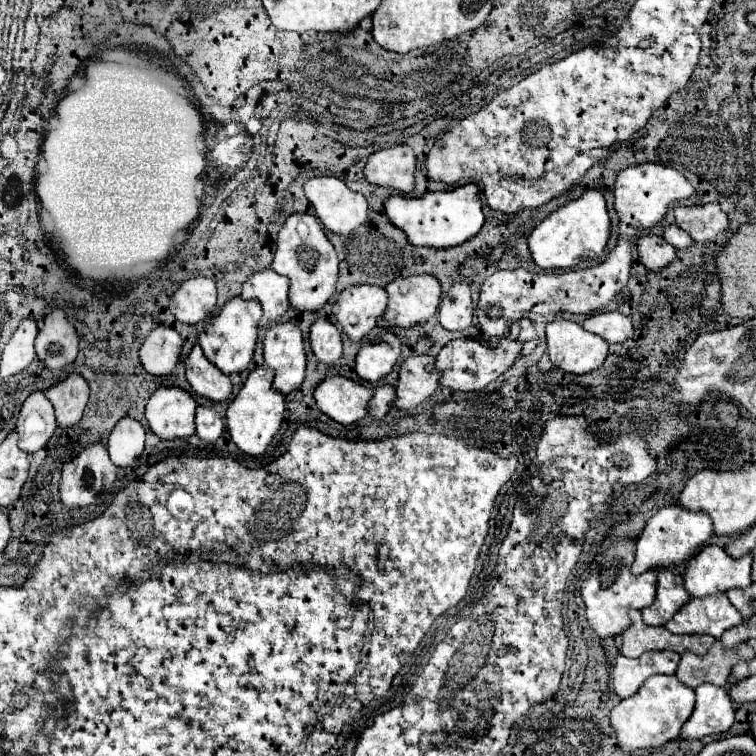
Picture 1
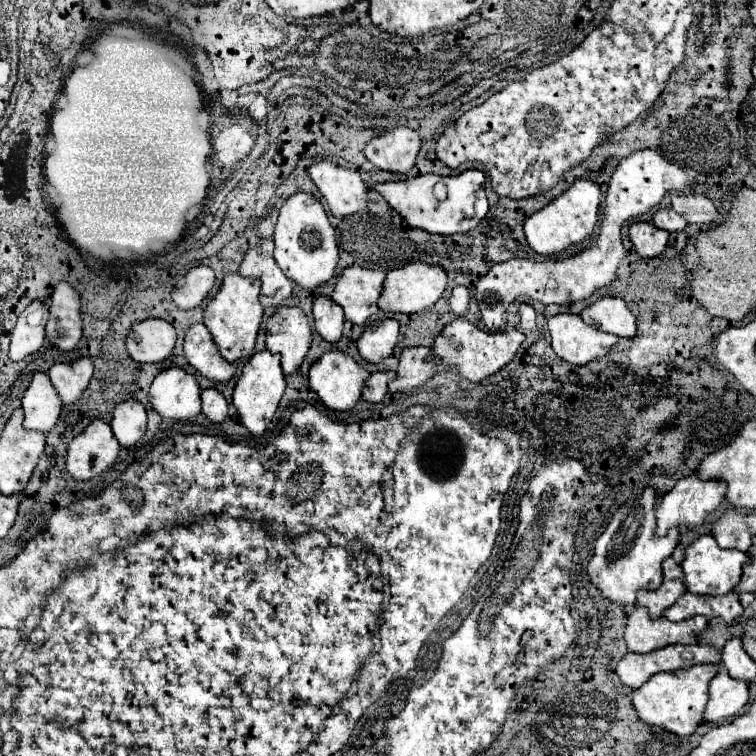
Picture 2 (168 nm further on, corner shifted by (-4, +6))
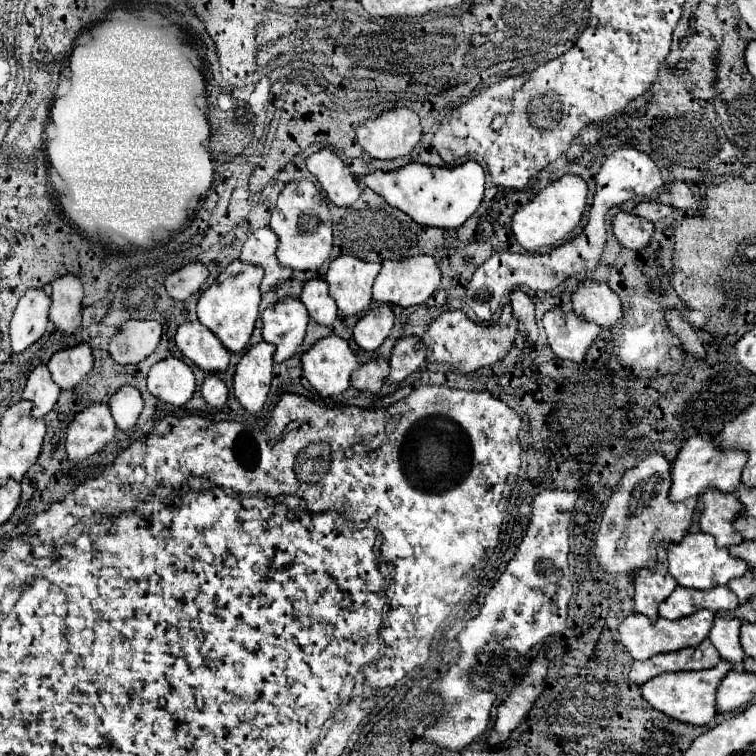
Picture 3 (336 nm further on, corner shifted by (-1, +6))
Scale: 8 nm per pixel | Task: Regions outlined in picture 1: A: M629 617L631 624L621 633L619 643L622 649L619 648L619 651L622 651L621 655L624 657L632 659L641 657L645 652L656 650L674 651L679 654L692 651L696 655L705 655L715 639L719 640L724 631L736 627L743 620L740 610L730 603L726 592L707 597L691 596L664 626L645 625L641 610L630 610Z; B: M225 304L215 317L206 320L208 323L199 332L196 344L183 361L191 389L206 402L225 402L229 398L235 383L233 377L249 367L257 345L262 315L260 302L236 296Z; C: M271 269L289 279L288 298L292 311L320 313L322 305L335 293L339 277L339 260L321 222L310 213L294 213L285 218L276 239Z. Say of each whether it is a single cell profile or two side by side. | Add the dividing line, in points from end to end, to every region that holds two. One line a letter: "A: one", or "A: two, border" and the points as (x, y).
A: two, border (663, 626), (671, 632), (679, 634), (706, 633), (711, 634), (715, 638)
B: two, border (197, 341), (203, 354), (222, 372), (232, 377)
C: one

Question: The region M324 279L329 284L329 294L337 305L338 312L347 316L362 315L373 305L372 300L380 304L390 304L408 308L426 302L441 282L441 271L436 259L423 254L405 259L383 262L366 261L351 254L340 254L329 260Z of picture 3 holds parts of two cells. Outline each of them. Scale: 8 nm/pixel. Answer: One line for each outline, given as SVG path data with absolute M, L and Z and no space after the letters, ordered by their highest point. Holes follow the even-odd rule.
M351 254L329 260L324 279L338 312L347 316L362 315L373 305L372 287L381 262L366 261Z
M423 254L405 259L389 260L381 262L379 274L372 287L372 297L380 304L390 304L408 308L426 302L434 291L438 290L441 282L441 271L436 259L431 255Z

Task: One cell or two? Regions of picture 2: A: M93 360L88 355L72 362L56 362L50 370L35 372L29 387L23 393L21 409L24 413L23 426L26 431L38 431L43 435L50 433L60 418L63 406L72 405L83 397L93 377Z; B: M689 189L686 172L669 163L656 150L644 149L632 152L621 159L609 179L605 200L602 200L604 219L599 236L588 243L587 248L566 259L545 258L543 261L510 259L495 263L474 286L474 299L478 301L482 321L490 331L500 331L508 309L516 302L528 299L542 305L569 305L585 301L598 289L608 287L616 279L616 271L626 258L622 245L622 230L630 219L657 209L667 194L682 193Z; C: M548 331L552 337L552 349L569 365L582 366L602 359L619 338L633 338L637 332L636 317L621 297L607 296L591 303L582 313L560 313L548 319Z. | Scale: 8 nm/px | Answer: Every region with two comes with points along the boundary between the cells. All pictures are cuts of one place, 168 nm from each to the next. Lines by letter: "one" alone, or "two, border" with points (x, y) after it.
A: two, border (46, 371), (51, 385), (63, 405)
B: one
C: two, border (579, 314), (587, 324), (599, 330), (611, 332), (618, 338)

